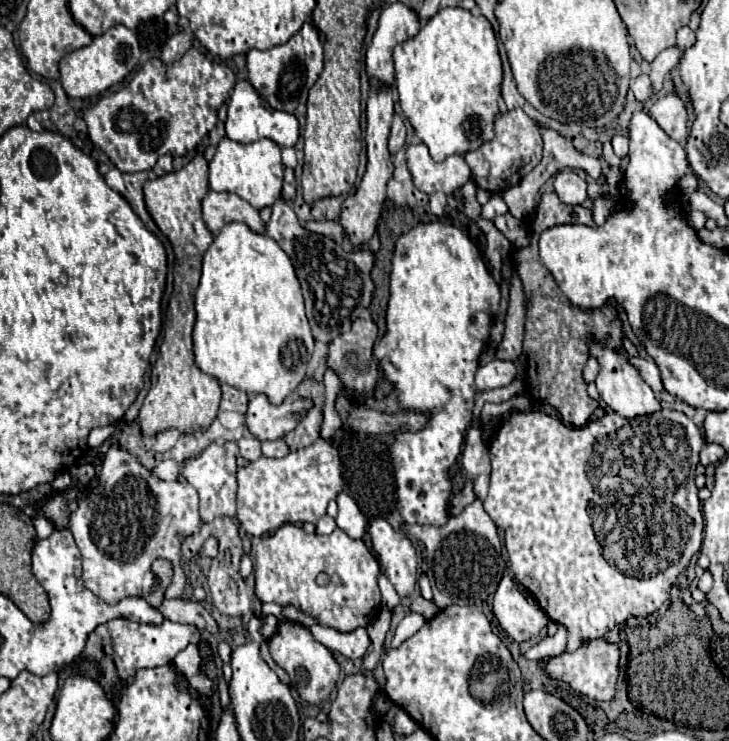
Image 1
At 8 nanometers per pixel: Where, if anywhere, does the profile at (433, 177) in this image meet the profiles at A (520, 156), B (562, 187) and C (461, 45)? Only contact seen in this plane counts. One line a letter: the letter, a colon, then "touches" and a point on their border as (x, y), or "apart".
A: touches (467, 165)
B: apart
C: touches (433, 158)

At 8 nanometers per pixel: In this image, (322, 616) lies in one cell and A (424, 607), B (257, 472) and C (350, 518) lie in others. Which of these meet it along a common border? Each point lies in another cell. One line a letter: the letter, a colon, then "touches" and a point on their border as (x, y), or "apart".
A: apart
B: touches (279, 527)
C: touches (348, 535)

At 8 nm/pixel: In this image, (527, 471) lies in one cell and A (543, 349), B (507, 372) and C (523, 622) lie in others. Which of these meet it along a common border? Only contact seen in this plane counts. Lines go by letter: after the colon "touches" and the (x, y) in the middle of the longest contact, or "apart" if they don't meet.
A: touches (573, 425)
B: apart
C: touches (516, 581)

